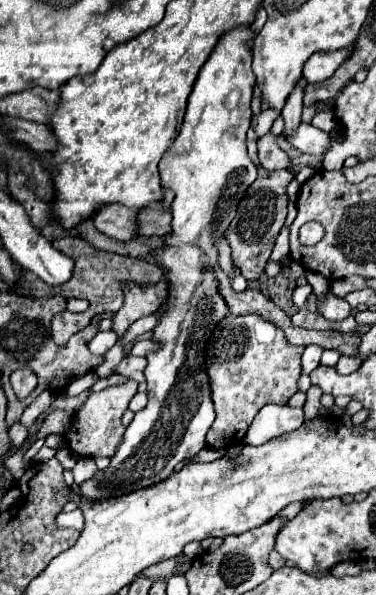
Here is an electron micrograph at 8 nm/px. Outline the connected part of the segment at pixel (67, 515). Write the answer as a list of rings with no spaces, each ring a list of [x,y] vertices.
[[[81,509],[71,512],[61,512],[55,520],[57,528],[70,528],[82,531],[84,528],[84,515]]]

